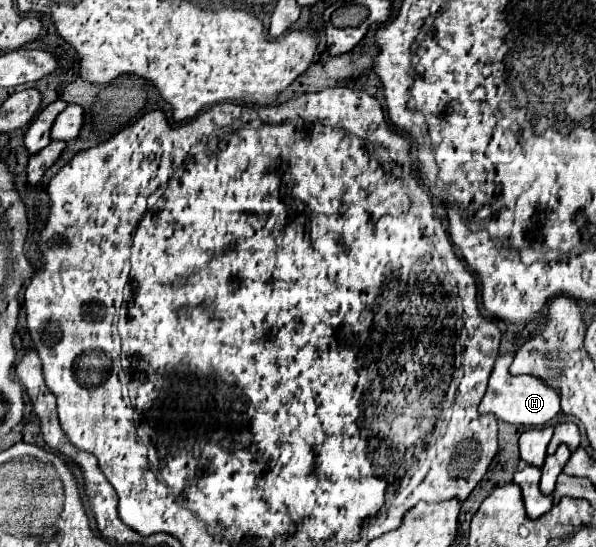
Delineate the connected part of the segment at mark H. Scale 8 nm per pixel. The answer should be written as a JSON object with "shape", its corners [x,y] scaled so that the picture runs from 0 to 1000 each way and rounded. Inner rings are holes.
{"shape":[[[841,649],[820,689],[817,715],[804,740],[804,755],[824,755],[841,770],[861,777],[888,777],[888,781],[904,781],[924,770],[941,751],[938,715],[898,686],[857,686],[854,671],[857,671],[857,649]]]}

